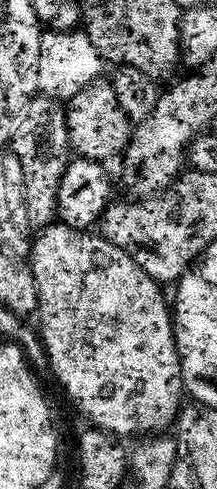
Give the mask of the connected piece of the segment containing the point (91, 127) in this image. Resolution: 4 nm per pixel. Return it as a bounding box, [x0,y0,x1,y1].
[65,76,131,163]

